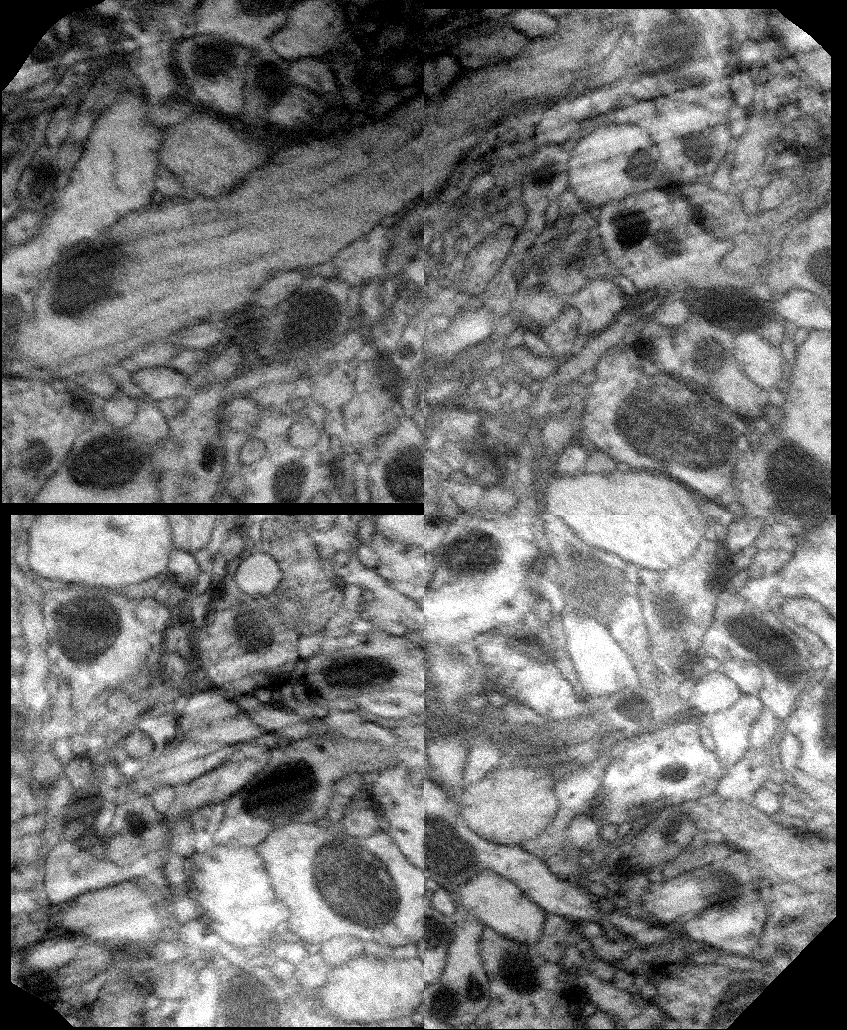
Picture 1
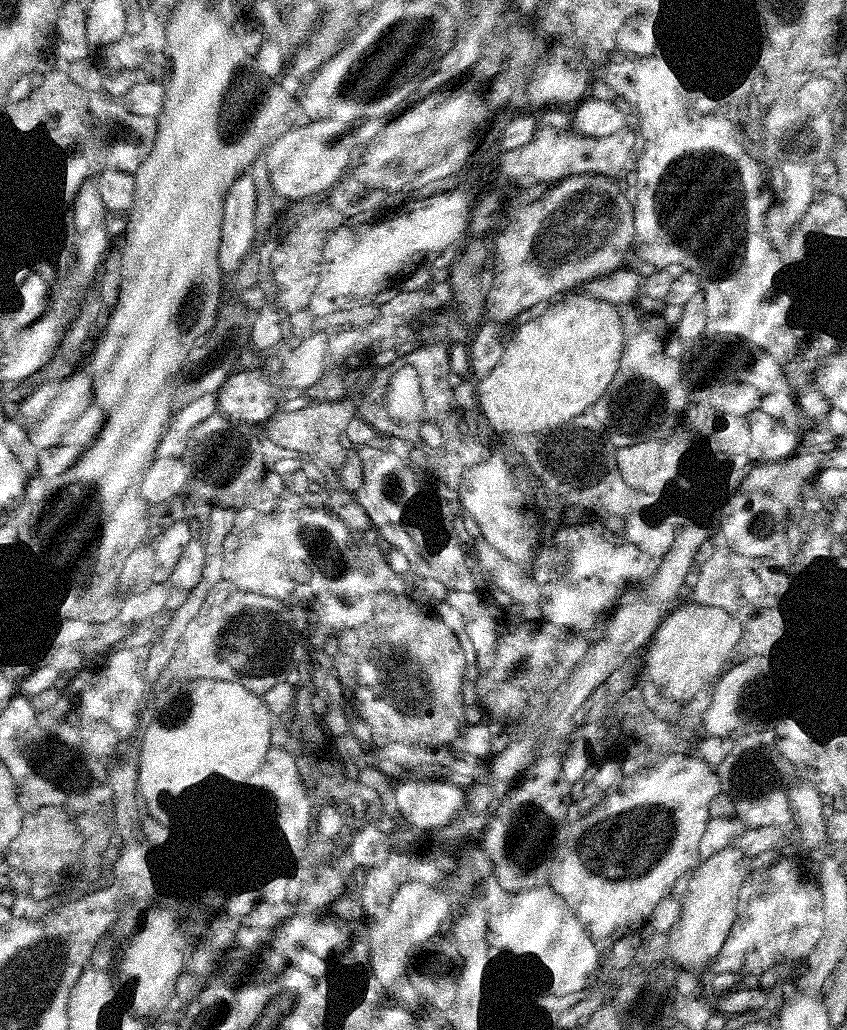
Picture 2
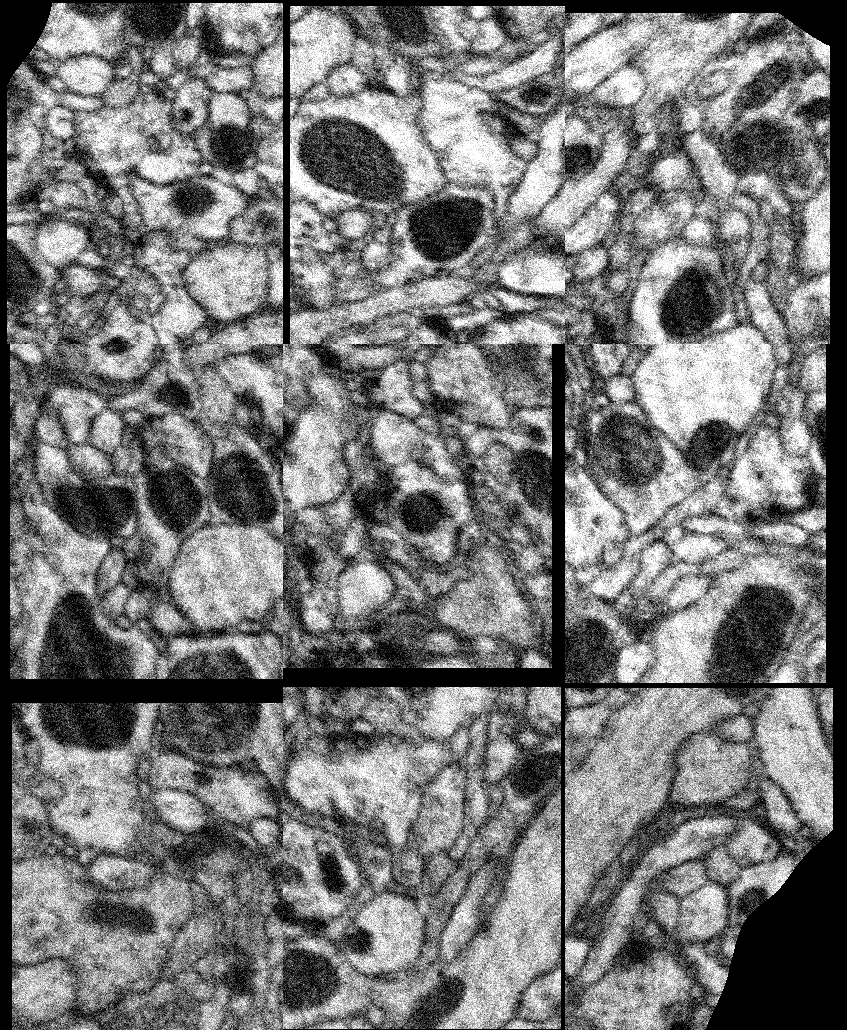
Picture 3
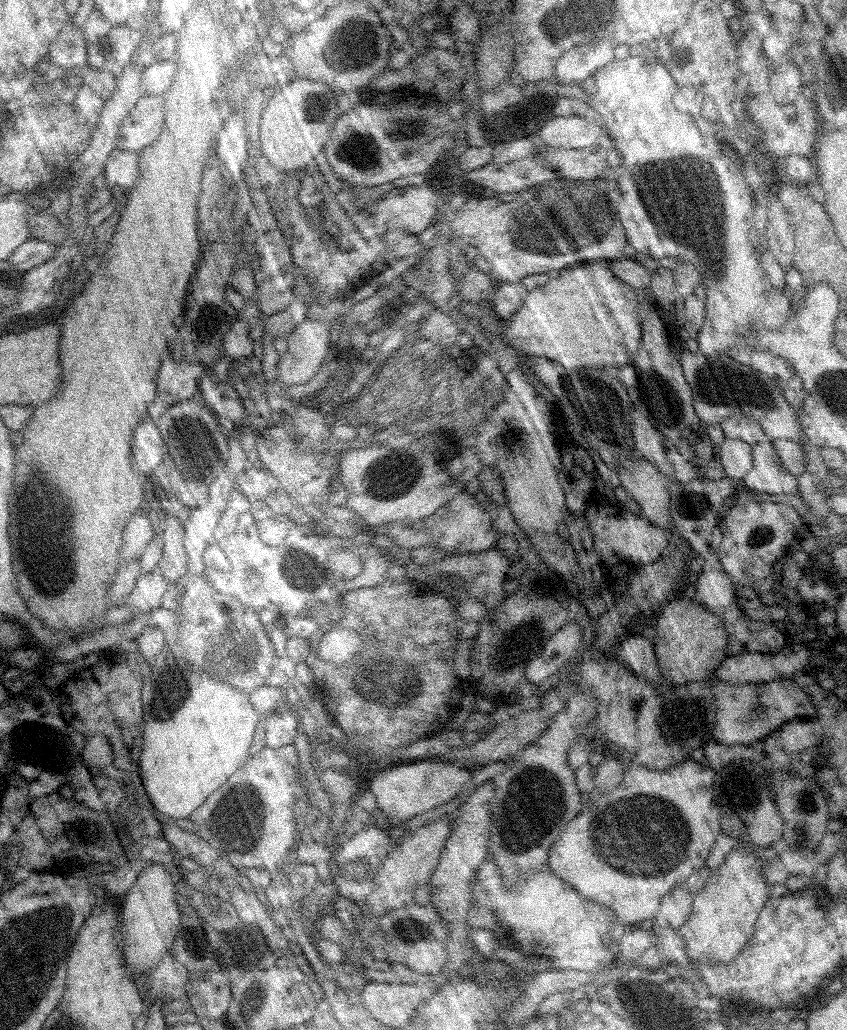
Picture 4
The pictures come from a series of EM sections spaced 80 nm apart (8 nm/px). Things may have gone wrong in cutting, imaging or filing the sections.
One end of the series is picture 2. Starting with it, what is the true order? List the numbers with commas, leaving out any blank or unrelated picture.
2, 3, 4, 1

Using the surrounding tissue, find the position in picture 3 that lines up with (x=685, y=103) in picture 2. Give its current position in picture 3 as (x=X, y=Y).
(x=81, y=799)

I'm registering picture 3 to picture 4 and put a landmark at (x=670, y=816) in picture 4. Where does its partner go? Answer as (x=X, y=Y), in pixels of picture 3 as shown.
(x=312, y=158)

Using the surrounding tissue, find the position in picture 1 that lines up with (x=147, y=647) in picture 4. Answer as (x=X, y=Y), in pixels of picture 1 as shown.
(x=113, y=418)

